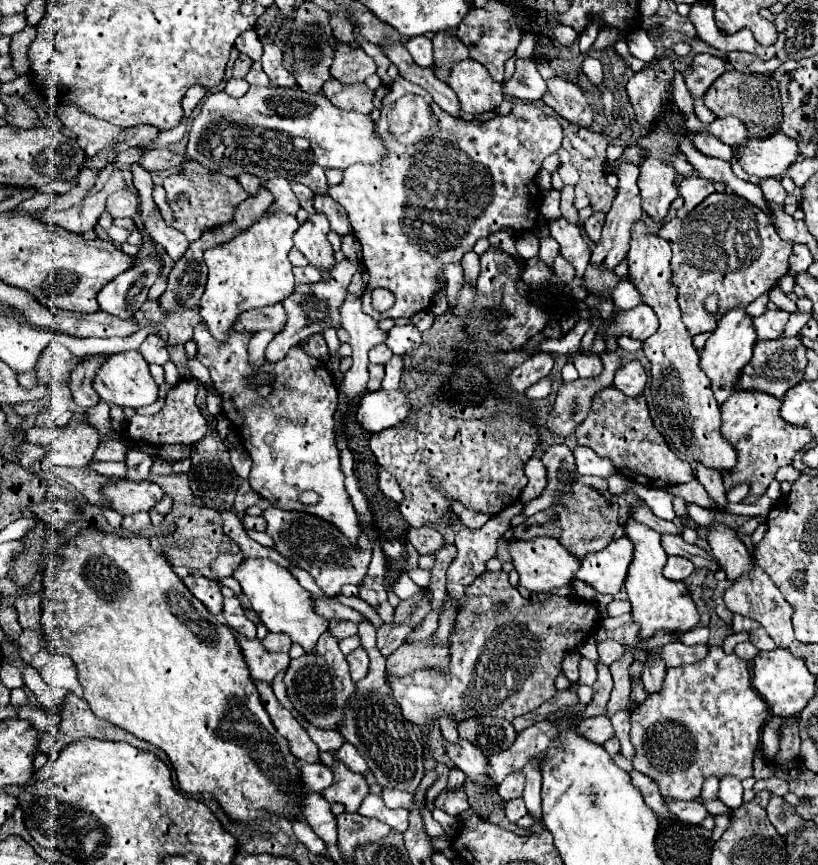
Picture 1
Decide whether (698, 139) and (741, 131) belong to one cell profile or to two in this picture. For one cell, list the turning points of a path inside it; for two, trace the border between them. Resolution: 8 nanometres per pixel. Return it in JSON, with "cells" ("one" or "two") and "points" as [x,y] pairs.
{"cells":"two","points":[[708,130],[709,132],[711,132],[711,134],[714,134],[718,139],[721,139],[723,142],[725,142],[725,144],[728,144],[732,147]]}

